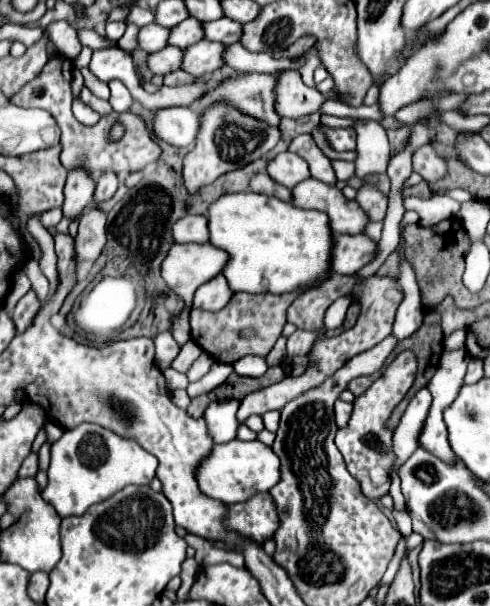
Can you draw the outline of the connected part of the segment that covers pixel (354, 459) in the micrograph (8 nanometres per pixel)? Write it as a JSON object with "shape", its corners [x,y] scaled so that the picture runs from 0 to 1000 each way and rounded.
{"shape":[[[841,581],[812,584],[800,594],[800,601],[788,607],[788,614],[751,640],[751,647],[743,647],[722,660],[722,680],[714,696],[706,700],[706,706],[690,710],[686,716],[686,736],[706,759],[710,779],[735,795],[743,818],[751,818],[755,825],[771,825],[788,818],[796,809],[808,749],[800,739],[804,706],[792,706],[792,693],[800,686],[800,677],[816,663],[816,657],[829,653],[833,640],[841,637],[845,617],[849,617],[845,584]]]}

